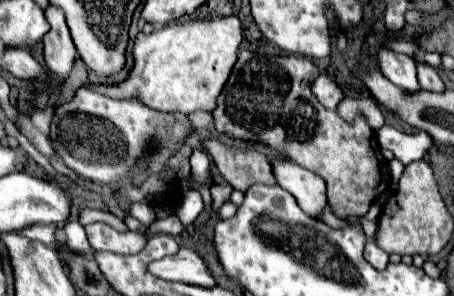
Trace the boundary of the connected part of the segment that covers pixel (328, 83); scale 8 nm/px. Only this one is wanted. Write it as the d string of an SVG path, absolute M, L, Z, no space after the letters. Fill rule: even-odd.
M318 75L314 81L312 81L312 93L314 97L326 107L326 109L336 109L336 105L342 101L344 93L342 89L326 75Z

